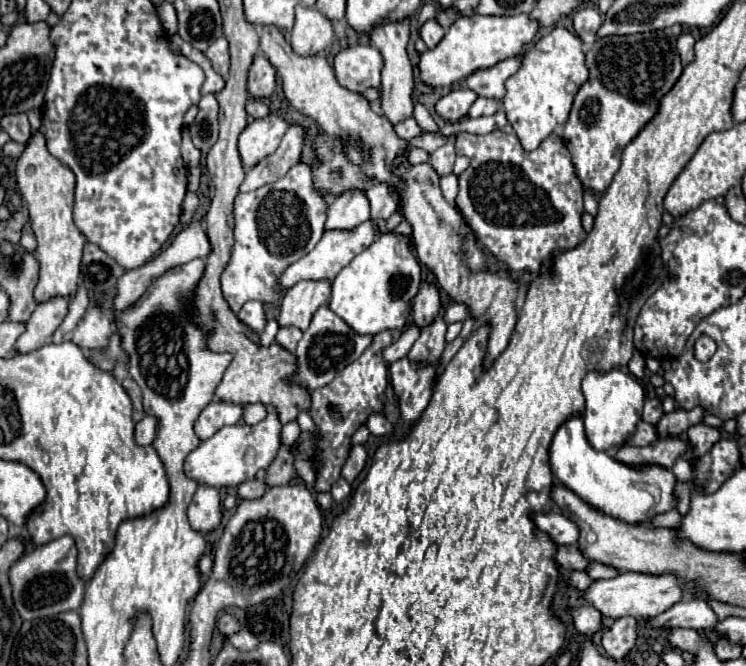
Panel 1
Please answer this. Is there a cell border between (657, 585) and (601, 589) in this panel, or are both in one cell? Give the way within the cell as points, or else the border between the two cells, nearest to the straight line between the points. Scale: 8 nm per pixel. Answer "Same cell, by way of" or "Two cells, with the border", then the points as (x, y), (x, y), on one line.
Same cell, by way of (620, 593), (603, 590)

